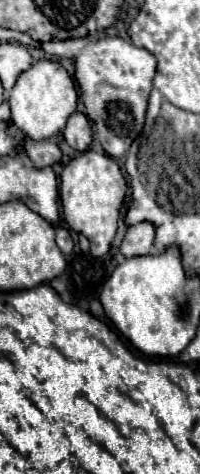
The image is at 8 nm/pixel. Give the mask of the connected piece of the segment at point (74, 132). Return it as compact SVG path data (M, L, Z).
M73 113L67 121L63 137L71 149L87 151L93 141L93 131L91 131L89 119L83 113Z

